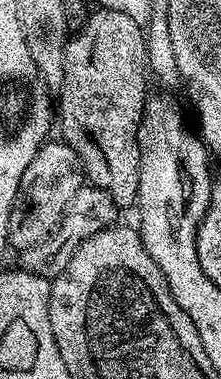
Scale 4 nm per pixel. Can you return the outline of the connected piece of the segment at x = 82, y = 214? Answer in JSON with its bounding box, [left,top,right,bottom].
[19,184,118,280]

